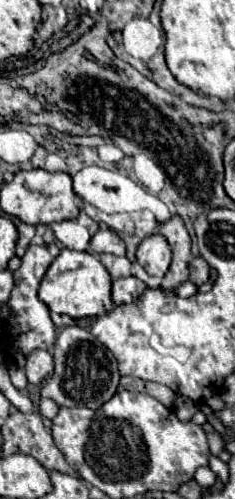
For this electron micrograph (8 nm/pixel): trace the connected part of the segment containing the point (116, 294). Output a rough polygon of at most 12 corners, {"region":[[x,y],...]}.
{"region":[[137,277],[113,281],[113,303],[125,305],[143,295]]}

